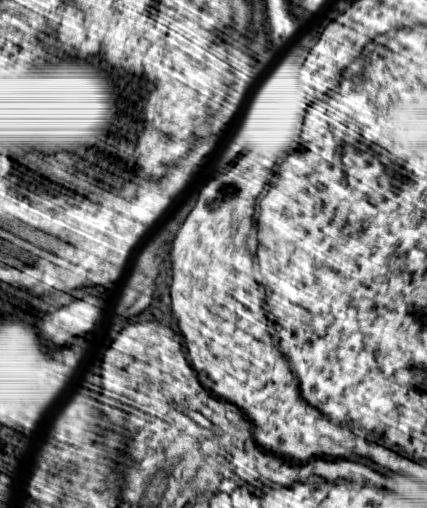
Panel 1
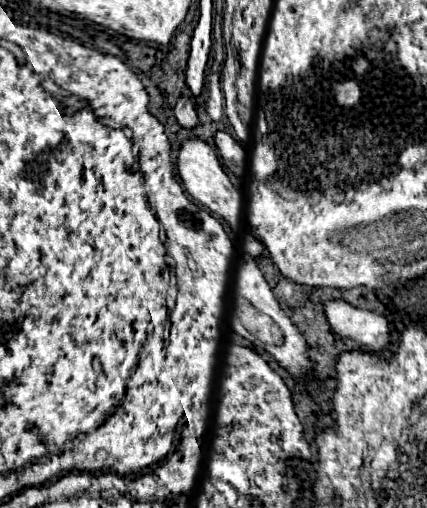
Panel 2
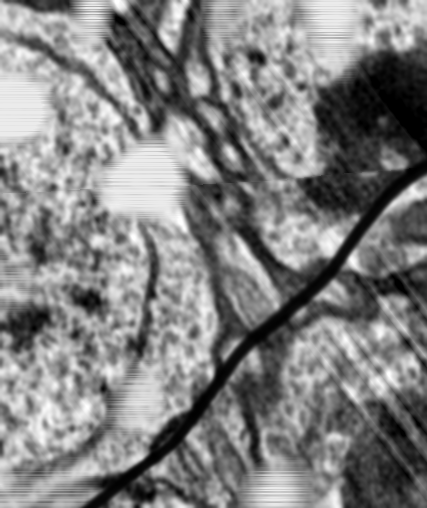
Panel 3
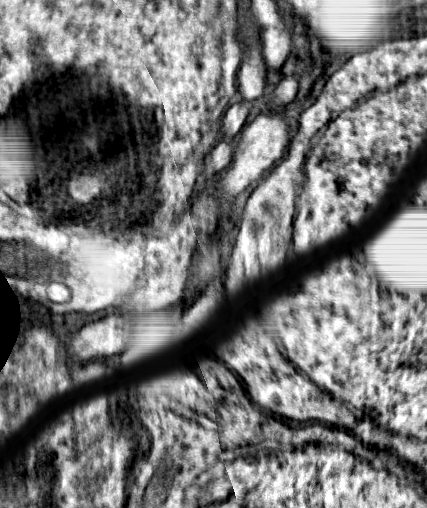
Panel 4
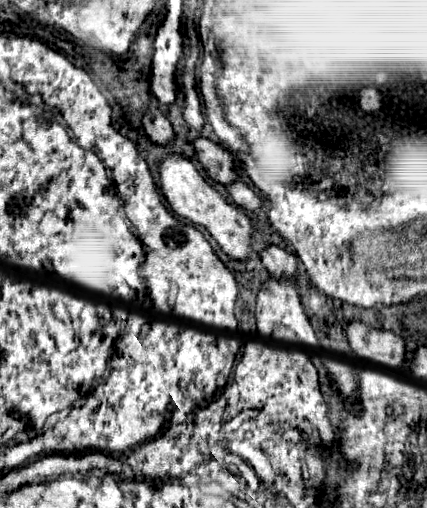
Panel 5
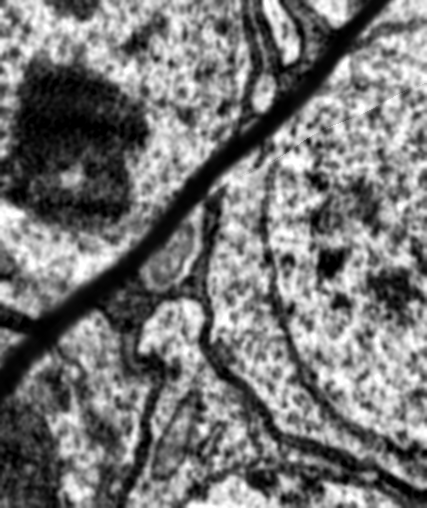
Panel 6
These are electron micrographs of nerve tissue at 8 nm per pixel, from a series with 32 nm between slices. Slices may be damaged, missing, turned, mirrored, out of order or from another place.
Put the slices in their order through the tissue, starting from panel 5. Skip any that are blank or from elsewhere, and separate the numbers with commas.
5, 2, 1, 4, 3, 6

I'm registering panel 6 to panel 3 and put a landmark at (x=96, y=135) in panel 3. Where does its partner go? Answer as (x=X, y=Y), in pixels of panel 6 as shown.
(x=320, y=116)

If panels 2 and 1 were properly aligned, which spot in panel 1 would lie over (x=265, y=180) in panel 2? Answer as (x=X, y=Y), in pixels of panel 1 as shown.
(x=149, y=173)

